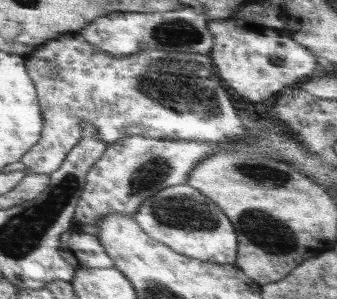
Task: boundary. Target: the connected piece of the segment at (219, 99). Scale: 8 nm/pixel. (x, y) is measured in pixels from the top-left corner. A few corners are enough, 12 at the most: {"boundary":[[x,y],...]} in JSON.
{"boundary":[[111,54],[25,57],[43,113],[26,175],[81,139],[248,140],[212,58]]}

